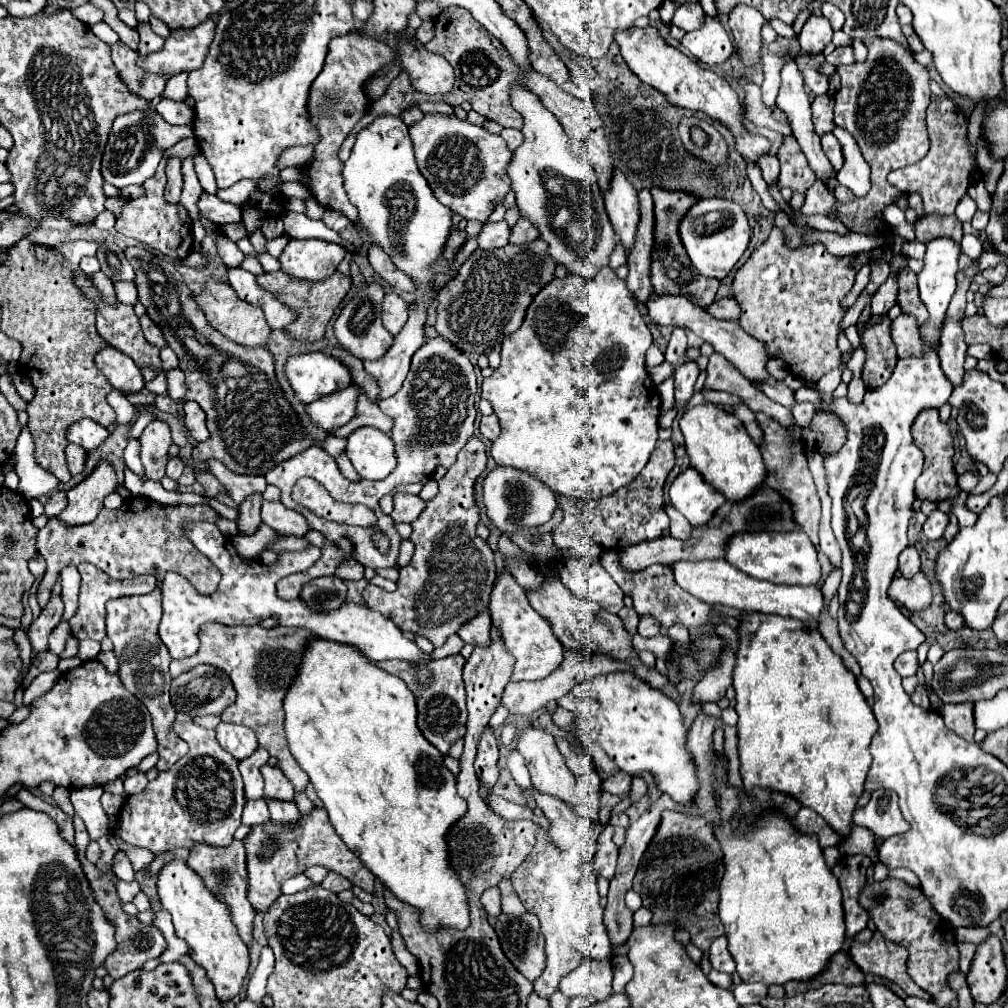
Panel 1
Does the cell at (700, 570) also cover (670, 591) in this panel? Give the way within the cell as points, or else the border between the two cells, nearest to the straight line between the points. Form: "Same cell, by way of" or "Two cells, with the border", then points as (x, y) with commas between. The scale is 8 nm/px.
Two cells, with the border (669, 566), (672, 569), (676, 584), (680, 588), (699, 598), (702, 602), (713, 605)

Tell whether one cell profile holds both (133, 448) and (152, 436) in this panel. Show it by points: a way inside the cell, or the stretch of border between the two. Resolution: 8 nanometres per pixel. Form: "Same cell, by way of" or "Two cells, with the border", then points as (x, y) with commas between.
Two cells, with the border (139, 438), (141, 444), (140, 458), (142, 464), (144, 465), (147, 479)

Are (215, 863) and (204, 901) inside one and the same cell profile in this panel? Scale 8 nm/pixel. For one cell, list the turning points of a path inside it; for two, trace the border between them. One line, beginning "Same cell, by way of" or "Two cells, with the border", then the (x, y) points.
Two cells, with the border (186, 861), (188, 866), (196, 874), (200, 875), (202, 882), (205, 882), (208, 890), (228, 907), (232, 922), (237, 926), (239, 935), (243, 940)

